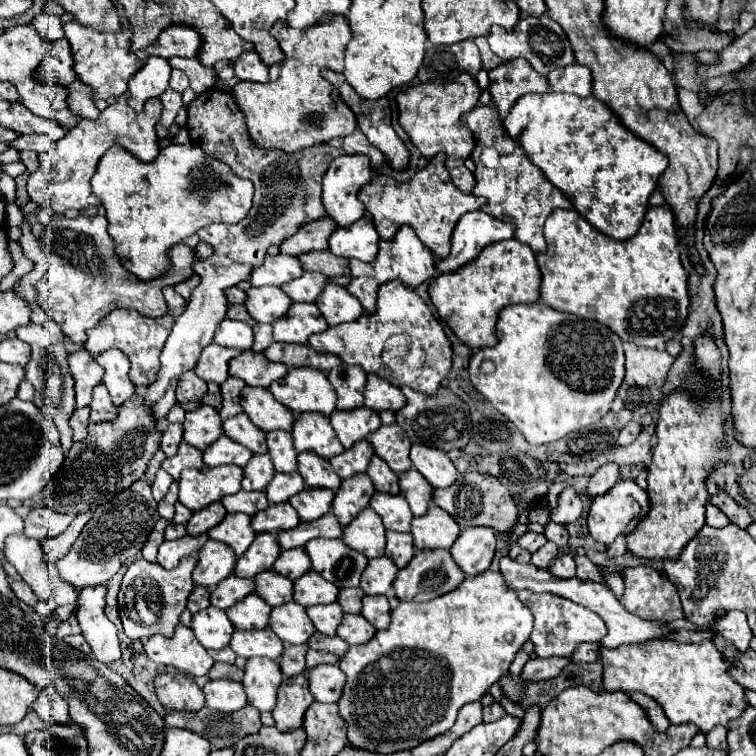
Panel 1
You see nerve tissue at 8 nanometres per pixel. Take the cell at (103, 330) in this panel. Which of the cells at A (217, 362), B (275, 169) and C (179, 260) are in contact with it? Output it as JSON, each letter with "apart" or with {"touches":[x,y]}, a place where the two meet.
{"A":"apart","B":{"touches":[162,349]},"C":{"touches":[122,308]}}

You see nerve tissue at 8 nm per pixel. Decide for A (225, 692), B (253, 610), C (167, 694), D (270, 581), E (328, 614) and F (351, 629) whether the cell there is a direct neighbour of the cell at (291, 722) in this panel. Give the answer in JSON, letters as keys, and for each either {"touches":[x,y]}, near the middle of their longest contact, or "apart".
{"A":"apart","B":"apart","C":"apart","D":"apart","E":"apart","F":"apart"}

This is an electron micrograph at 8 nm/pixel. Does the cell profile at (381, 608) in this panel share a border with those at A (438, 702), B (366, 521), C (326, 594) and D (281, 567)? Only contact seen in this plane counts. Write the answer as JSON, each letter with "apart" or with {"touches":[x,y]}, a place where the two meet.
{"A":{"touches":[389,622]},"B":"apart","C":"apart","D":"apart"}

